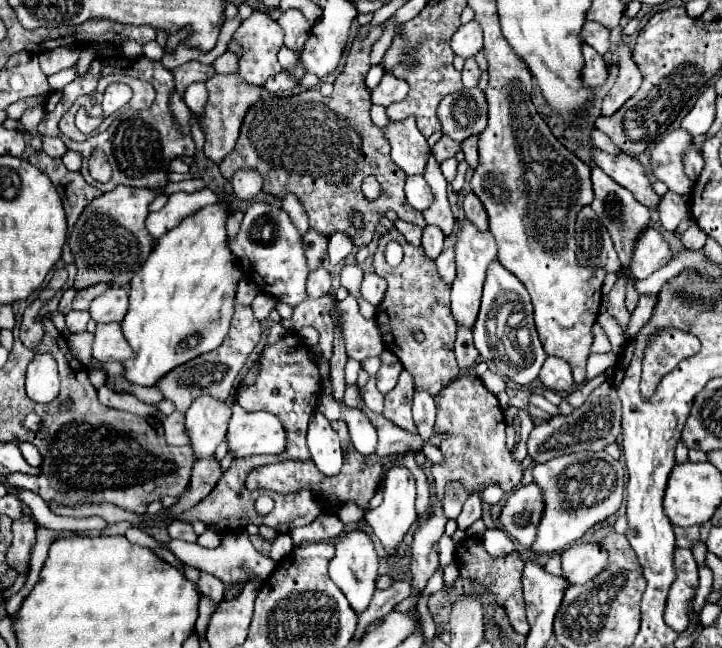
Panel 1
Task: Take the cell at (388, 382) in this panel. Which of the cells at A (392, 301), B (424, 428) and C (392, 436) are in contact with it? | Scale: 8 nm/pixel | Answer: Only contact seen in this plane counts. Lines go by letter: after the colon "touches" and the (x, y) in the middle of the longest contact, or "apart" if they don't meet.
A: touches (396, 357)
B: apart
C: apart

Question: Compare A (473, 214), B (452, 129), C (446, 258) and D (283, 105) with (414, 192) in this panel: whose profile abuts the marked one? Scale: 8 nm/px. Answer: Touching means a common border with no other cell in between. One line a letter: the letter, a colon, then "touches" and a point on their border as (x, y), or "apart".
A: apart
B: apart
C: apart
D: touches (406, 196)

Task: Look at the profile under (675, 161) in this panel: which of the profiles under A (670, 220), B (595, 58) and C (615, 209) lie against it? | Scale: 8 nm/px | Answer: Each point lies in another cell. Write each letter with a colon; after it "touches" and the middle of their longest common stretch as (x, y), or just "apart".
A: touches (678, 193)
B: apart
C: apart

